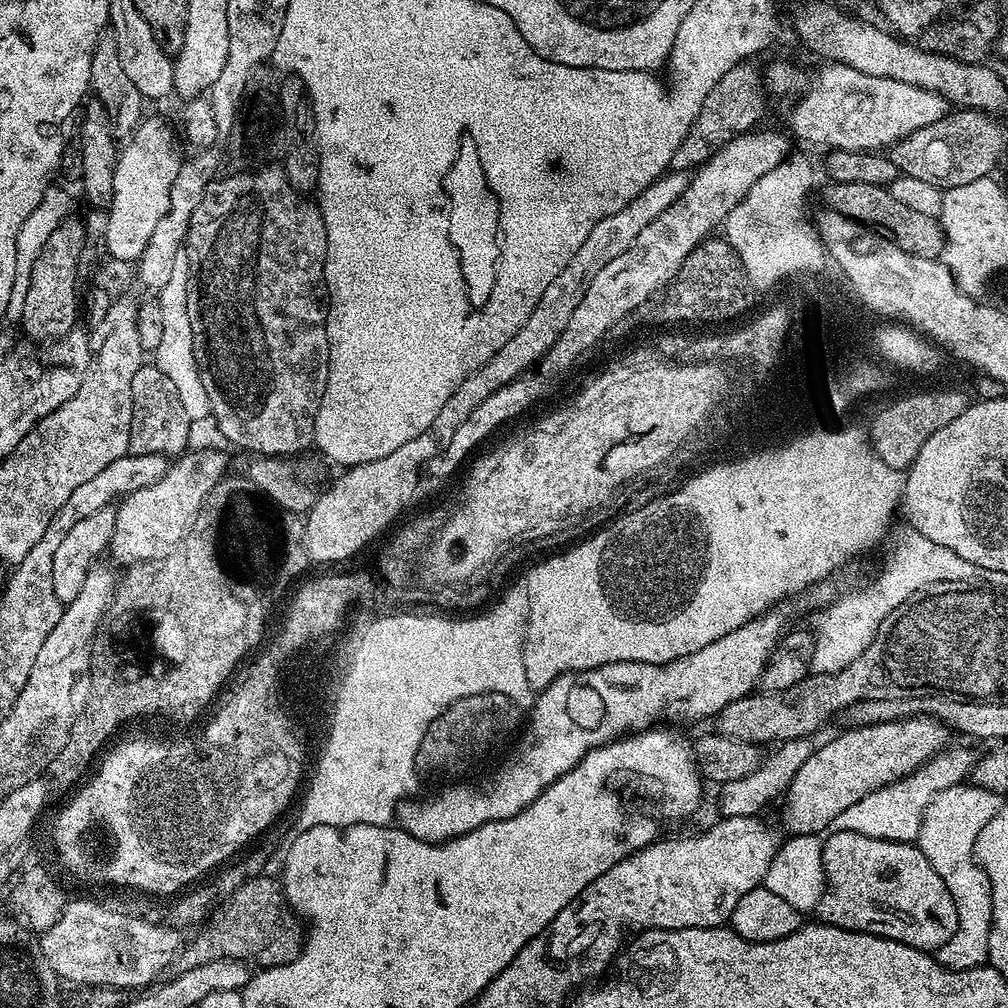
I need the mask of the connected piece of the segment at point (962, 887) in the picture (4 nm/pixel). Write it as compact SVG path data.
M957 786L942 790L934 798L930 809L928 832L920 849L934 866L938 878L950 890L951 907L954 909L956 929L947 947L987 949L992 925L992 891L983 872L974 863L972 842L982 834L982 826L1000 809L1001 797L975 786Z

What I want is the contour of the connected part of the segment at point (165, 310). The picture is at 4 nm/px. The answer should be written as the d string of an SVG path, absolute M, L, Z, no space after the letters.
M180 251L178 258L174 258L174 271L170 274L166 286L158 290L158 302L162 305L162 342L154 353L154 363L170 382L174 382L179 396L182 397L182 406L186 406L186 414L189 421L209 419L212 412L212 399L208 397L208 386L205 377L202 375L202 364L194 350L194 334L190 330L190 314L188 313L188 254L187 251Z

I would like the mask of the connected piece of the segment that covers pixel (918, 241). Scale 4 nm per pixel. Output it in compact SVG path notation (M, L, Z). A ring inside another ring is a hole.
M865 182L829 183L824 192L824 200L833 212L841 212L861 225L878 224L886 231L892 232L891 239L900 247L915 256L937 259L944 251L944 229L933 217L918 214L918 210L910 210L903 202L894 198L891 187L867 185Z

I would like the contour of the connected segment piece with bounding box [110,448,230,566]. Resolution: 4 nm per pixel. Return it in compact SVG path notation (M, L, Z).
M212 448L192 451L185 451L158 482L123 497L124 508L119 507L116 511L114 538L110 545L110 554L118 563L131 566L145 564L147 560L161 560L188 535L204 499L212 493L215 484L225 479L230 468L227 458Z

